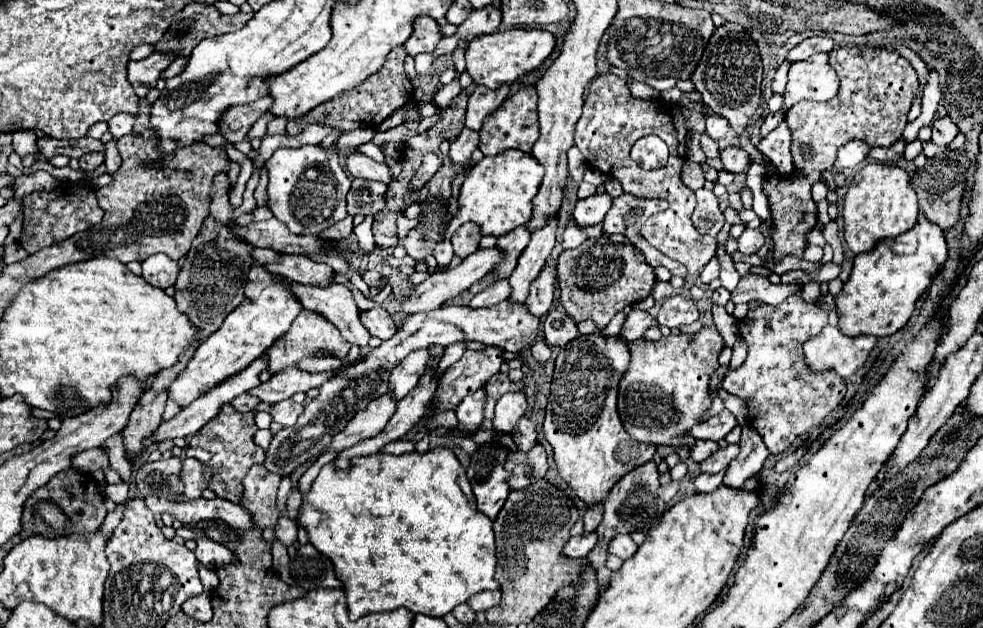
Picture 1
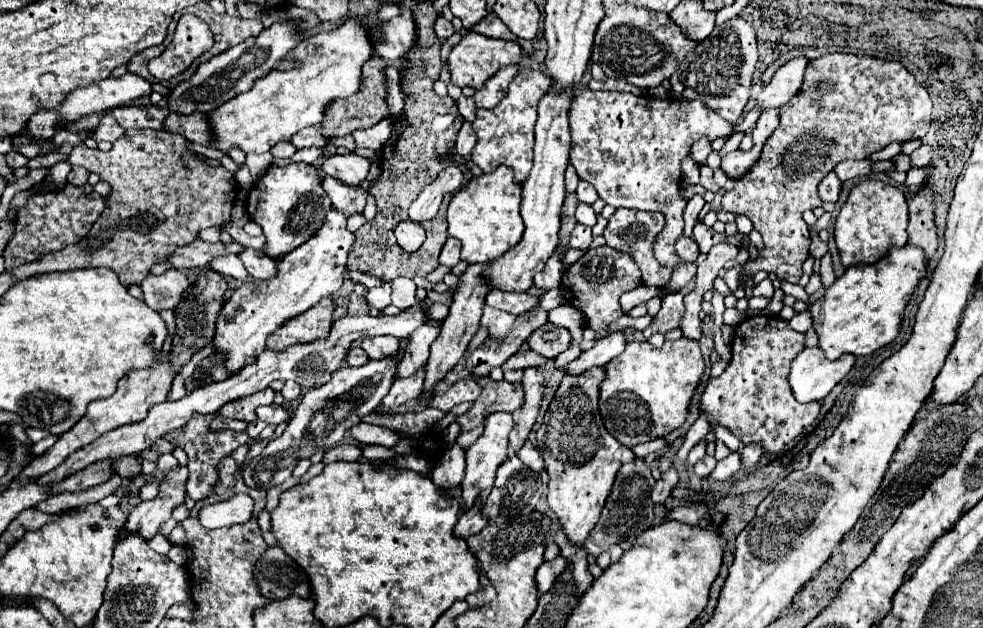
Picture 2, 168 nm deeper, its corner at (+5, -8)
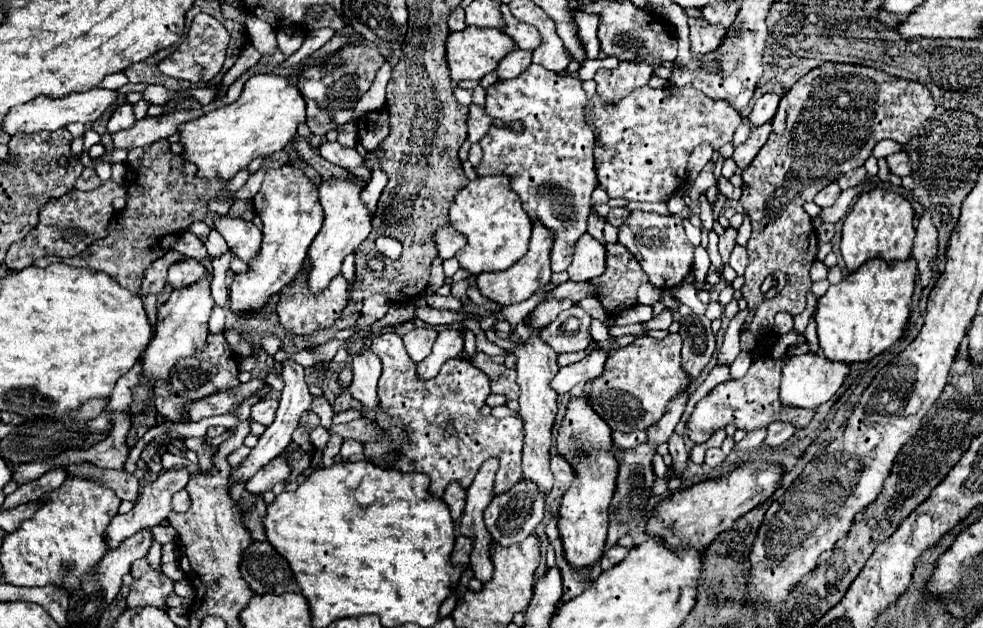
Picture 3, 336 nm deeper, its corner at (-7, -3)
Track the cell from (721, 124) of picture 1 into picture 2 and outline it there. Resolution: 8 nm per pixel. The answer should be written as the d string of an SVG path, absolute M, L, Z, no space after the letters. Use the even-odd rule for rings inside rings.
M702 137L692 145L692 157L696 163L704 163L710 151L712 151L712 141L708 137Z

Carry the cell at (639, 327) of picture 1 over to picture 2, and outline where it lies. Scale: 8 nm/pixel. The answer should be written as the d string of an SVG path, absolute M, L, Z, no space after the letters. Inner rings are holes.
M614 331L612 335L606 335L596 341L596 345L584 353L580 353L578 359L568 363L564 367L566 373L584 373L584 369L590 369L592 365L606 365L614 357L618 357L624 351L624 345L628 343L628 337L624 331Z

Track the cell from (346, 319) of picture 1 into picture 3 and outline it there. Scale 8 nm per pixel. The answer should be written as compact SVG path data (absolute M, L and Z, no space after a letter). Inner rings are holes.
M364 350L362 354L352 358L352 370L354 370L354 378L350 384L350 392L356 400L360 400L366 408L376 408L376 384L382 372L382 364L380 358L376 354L372 354L370 350Z

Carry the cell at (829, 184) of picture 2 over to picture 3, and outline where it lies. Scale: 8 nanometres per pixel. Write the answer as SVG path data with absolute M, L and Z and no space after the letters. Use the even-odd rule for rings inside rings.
M832 182L832 184L828 184L820 194L816 194L816 204L818 204L820 208L828 208L828 206L832 206L832 204L836 202L838 196L840 196L840 188L838 188L836 182Z

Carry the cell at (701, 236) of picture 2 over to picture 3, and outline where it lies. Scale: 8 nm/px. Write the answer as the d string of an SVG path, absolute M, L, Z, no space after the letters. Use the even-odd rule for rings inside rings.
M736 244L728 263L738 276L743 276L745 269L749 263L746 247Z

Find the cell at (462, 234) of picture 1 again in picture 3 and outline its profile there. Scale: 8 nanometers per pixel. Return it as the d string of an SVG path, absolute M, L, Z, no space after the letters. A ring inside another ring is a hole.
M446 224L434 232L434 244L436 244L438 256L442 260L448 260L466 244L466 240L464 240L464 236L460 236L460 232L456 232L454 228L450 228Z

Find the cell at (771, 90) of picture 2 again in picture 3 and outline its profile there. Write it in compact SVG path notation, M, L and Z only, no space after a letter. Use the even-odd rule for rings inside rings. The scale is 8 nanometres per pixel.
M764 94L762 98L758 98L758 102L754 104L752 112L748 114L748 120L750 124L756 128L756 126L762 126L766 122L772 120L776 108L778 108L778 96L776 94Z

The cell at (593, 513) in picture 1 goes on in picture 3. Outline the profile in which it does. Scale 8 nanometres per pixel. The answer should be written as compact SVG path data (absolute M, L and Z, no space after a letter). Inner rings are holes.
M552 532L552 536L548 536L548 540L550 540L550 544L552 544L554 550L556 550L558 568L560 568L560 572L562 572L562 582L564 582L564 596L562 596L560 602L566 602L566 600L578 596L584 588L588 588L586 578L588 578L588 572L590 572L590 570L586 570L586 568L584 568L584 570L574 570L574 568L570 568L570 564L566 564L558 532Z

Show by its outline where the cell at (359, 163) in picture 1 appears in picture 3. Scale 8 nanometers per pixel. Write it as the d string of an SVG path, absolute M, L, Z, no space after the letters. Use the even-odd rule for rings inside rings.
M324 142L324 144L320 144L318 152L324 160L328 160L336 166L342 166L346 170L352 170L352 168L360 166L362 160L364 160L354 148L346 148L340 142Z

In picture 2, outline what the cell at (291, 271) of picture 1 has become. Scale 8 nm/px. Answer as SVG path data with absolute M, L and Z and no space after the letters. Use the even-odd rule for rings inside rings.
M246 247L240 255L238 255L244 265L246 271L254 277L254 279L272 279L278 273L278 265L274 259L270 259L268 255L264 255L262 251L256 251L252 247Z

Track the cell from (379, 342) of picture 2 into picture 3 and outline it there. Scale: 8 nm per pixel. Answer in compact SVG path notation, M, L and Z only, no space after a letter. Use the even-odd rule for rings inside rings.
M384 332L372 338L370 350L382 360L384 366L378 384L378 406L374 410L366 410L364 404L358 404L358 400L344 390L334 398L332 410L334 414L358 410L364 418L376 422L384 430L386 440L364 442L364 456L372 460L374 466L400 472L422 472L430 478L428 492L434 496L442 496L446 486L452 482L458 482L462 488L470 488L480 464L488 458L500 460L492 496L512 490L522 480L522 422L514 416L500 420L480 414L480 408L490 394L490 380L482 370L472 366L466 358L452 358L432 380L420 380L416 364L404 352L402 336L396 332ZM388 456L394 456L394 460L384 462Z

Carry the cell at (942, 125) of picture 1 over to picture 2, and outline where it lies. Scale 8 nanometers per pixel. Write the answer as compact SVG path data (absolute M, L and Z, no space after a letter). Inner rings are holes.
M922 145L920 149L916 149L912 155L912 167L924 167L932 161L932 145Z

